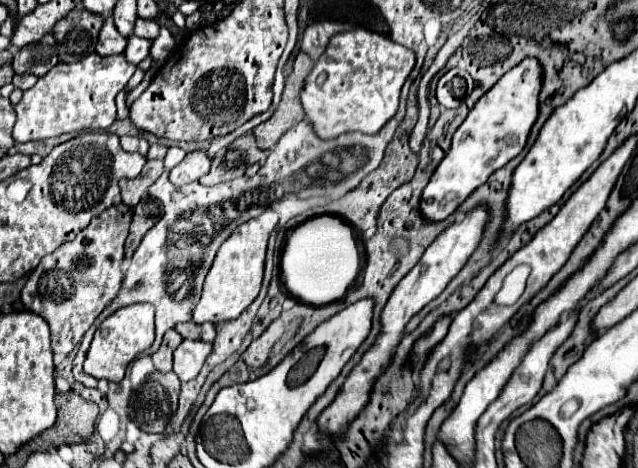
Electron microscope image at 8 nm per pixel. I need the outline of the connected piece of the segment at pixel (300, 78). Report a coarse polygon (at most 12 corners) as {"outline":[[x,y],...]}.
{"outline":[[296,54],[276,112],[254,130],[260,150],[304,118],[300,90],[314,62]]}

